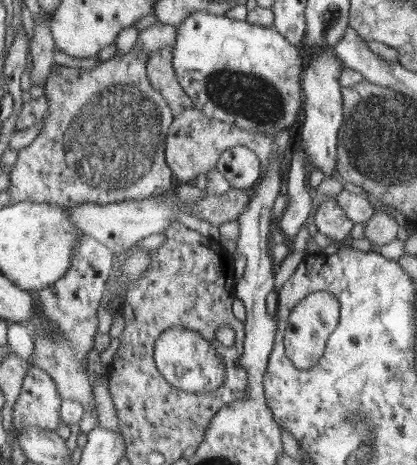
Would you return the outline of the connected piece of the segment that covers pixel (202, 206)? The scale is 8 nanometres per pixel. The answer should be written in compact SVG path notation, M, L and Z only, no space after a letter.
M231 189L223 195L204 197L195 203L195 209L190 215L220 226L228 221L236 221L239 215L251 202L250 189Z

